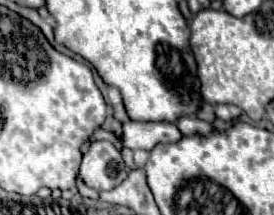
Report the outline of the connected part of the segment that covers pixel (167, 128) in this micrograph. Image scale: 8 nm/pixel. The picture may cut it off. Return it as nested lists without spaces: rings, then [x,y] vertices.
[[[124,122],[122,146],[130,150],[152,150],[160,142],[178,142],[182,138],[174,124],[164,122]]]

